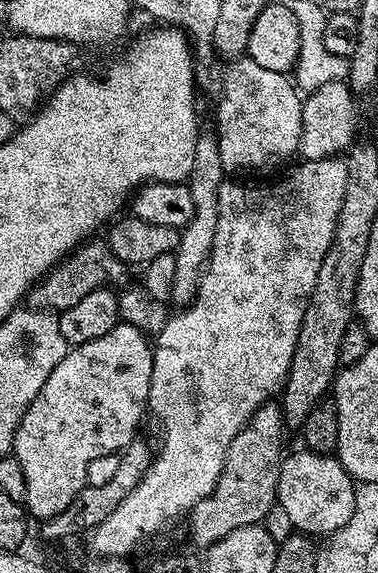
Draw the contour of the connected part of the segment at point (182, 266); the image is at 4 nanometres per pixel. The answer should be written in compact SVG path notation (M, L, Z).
M202 122L197 133L197 149L191 170L191 178L186 180L193 197L193 217L188 227L182 228L179 237L179 247L173 253L177 261L177 281L173 283L172 304L186 305L194 299L197 289L203 280L203 272L211 260L213 237L217 237L217 217L219 216L219 190L225 182L225 170L221 161L221 149L218 147L216 124Z

